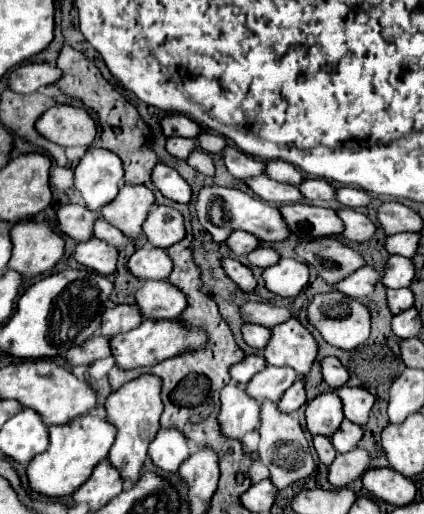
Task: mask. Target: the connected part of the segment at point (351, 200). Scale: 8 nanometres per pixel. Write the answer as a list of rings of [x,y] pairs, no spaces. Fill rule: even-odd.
[[[338,186],[338,202],[350,208],[364,208],[372,202],[372,196],[368,196],[366,192],[360,192],[360,188],[352,188],[352,186]]]

